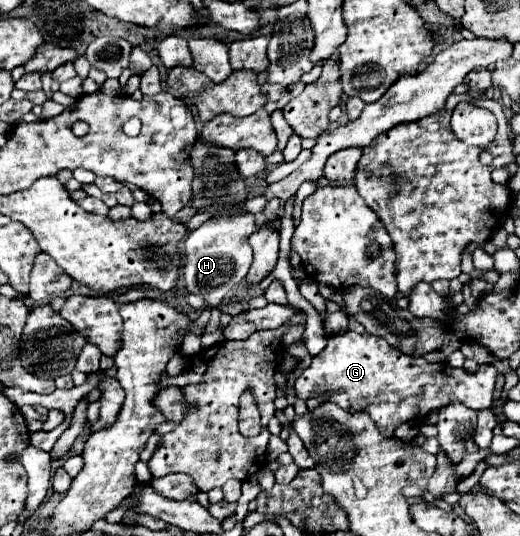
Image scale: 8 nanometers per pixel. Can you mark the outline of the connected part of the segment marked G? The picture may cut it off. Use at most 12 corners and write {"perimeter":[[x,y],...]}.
{"perimeter":[[329,337],[295,389],[365,409],[383,433],[451,401],[493,405],[497,371]]}

